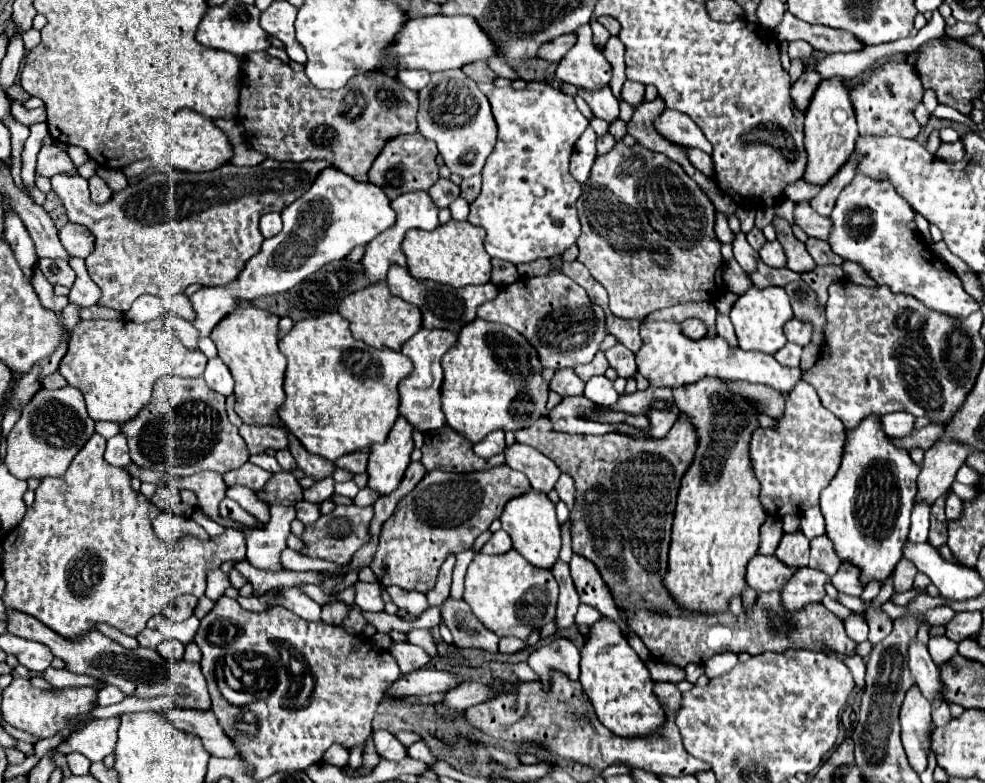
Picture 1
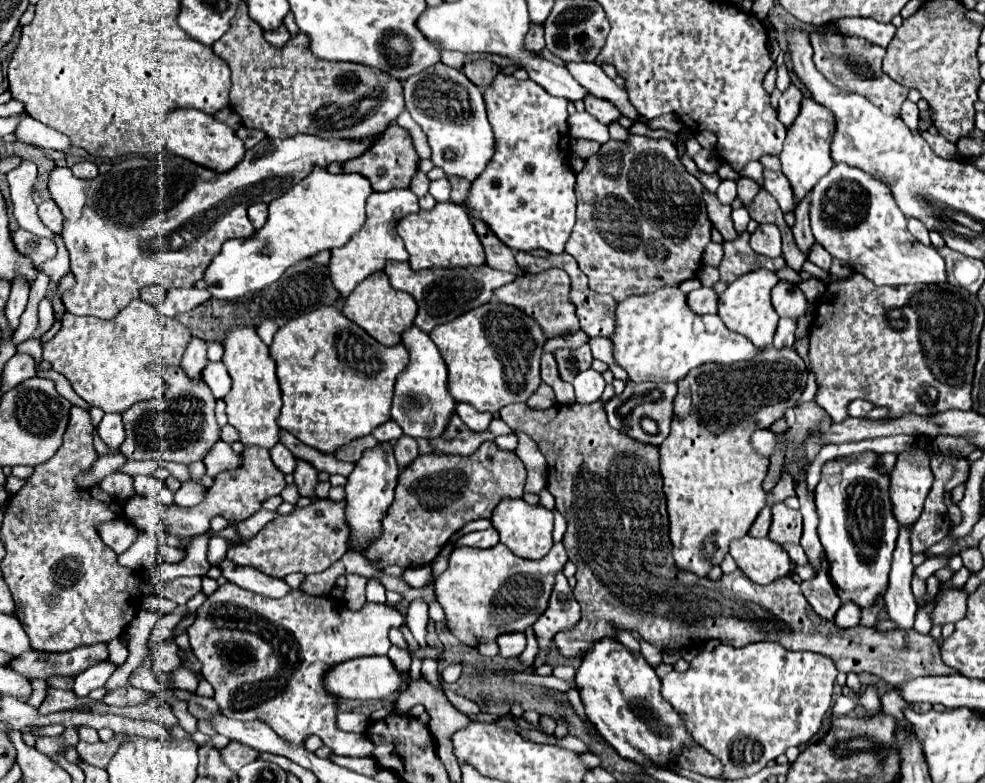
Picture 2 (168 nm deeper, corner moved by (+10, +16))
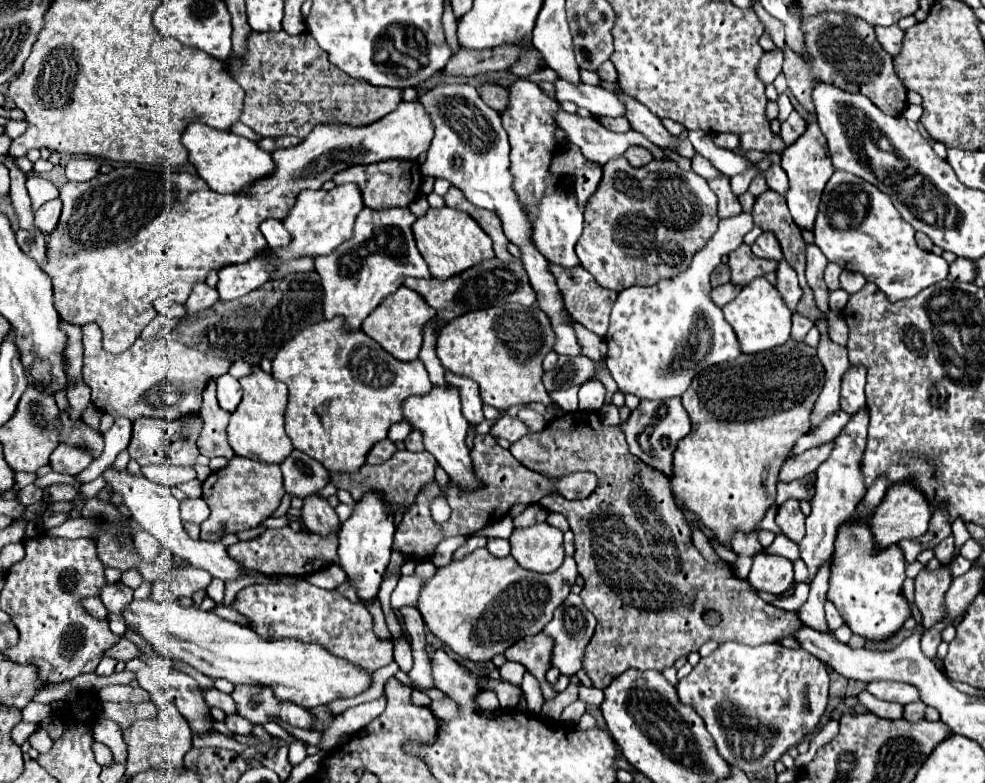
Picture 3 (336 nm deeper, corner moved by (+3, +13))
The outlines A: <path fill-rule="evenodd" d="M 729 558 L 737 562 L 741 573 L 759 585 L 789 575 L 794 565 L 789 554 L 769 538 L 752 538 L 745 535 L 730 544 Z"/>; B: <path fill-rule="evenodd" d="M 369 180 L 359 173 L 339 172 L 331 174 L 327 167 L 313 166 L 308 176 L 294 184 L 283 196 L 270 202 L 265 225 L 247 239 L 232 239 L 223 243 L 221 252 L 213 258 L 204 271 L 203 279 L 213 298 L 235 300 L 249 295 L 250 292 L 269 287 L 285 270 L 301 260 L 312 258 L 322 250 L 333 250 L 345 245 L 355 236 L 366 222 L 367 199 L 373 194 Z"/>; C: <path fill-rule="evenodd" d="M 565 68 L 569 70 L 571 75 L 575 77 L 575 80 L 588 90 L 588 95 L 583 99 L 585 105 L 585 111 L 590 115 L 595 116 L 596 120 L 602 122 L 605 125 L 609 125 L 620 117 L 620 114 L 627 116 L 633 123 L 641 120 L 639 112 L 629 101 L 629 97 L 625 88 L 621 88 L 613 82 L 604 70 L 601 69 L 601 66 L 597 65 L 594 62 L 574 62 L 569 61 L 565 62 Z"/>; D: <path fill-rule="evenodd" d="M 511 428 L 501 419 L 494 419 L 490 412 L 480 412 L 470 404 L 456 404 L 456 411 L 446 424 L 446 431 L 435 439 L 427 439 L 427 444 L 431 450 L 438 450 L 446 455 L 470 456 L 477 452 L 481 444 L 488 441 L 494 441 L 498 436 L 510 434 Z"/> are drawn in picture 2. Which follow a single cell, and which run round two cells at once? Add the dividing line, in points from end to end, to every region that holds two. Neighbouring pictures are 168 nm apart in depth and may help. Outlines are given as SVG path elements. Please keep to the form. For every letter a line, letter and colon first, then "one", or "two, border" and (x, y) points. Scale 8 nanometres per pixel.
A: one
B: one
C: two, border (588, 93), (606, 98), (621, 113)
D: two, border (456, 411), (455, 413), (458, 417), (474, 431), (483, 431), (493, 418)

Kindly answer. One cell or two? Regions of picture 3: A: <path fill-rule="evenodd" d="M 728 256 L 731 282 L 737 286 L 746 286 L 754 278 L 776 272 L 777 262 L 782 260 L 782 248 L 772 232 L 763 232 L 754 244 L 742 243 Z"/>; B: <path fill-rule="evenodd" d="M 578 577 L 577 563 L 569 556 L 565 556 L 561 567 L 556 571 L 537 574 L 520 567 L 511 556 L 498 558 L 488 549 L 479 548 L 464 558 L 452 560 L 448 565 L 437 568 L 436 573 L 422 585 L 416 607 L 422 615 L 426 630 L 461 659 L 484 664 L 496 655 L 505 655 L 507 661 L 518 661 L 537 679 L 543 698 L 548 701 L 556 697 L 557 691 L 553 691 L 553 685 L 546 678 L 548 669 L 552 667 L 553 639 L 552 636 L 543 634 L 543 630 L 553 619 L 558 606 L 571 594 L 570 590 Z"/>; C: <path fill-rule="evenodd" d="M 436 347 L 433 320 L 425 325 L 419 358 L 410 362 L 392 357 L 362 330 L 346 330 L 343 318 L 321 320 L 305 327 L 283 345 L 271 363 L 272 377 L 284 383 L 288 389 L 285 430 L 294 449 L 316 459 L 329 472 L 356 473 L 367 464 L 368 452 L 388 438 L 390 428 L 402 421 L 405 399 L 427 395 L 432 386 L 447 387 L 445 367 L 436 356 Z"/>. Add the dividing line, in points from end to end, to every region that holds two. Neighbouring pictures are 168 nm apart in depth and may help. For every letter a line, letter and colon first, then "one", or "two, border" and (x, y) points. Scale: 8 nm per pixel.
A: two, border (751, 246), (751, 251), (757, 256), (777, 261)
B: two, border (542, 632), (523, 636), (514, 642), (503, 654)
C: two, border (419, 357), (426, 371), (433, 385)

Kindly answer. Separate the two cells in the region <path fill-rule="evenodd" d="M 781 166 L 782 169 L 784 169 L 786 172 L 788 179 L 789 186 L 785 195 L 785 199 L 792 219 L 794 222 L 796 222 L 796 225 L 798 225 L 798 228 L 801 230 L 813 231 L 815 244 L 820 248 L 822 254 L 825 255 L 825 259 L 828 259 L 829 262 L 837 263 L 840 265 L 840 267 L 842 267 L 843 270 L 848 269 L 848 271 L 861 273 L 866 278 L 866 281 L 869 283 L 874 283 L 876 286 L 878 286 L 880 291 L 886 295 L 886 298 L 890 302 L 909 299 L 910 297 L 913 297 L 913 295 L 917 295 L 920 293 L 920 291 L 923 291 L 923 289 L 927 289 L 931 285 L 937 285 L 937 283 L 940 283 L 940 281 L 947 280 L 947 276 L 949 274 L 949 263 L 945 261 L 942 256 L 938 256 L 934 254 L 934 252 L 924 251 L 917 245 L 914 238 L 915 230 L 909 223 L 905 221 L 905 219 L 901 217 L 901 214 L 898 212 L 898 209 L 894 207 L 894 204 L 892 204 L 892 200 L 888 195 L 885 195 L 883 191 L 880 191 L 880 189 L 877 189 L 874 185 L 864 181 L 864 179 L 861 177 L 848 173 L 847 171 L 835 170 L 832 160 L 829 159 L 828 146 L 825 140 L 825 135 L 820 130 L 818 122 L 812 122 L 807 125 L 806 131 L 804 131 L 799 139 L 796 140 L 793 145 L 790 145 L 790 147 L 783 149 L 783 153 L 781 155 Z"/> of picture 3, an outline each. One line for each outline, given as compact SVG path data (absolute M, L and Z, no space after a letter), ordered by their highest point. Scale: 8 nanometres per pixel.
M812 122L807 125L806 131L799 139L790 147L783 149L781 166L786 172L788 179L789 186L785 199L792 219L801 230L813 231L822 193L827 181L832 177L835 170L832 160L829 159L825 135L820 130L818 122Z
M834 170L832 177L827 181L825 185L824 192L822 193L821 203L819 206L819 211L817 211L817 217L815 219L815 224L813 227L813 235L815 237L815 244L820 248L820 251L825 255L825 259L828 259L831 263L837 263L842 267L842 269L848 269L848 271L855 271L856 273L861 273L866 281L869 283L874 283L879 287L880 291L890 302L897 302L903 299L909 299L913 295L917 295L923 289L927 289L931 285L937 285L940 281L947 280L949 274L949 263L945 261L942 256L934 254L934 252L928 252L921 249L915 240L915 230L913 227L901 217L898 209L892 204L892 200L888 195L885 195L883 191L877 189L874 185L864 181L861 177L854 174L848 173L847 171Z

